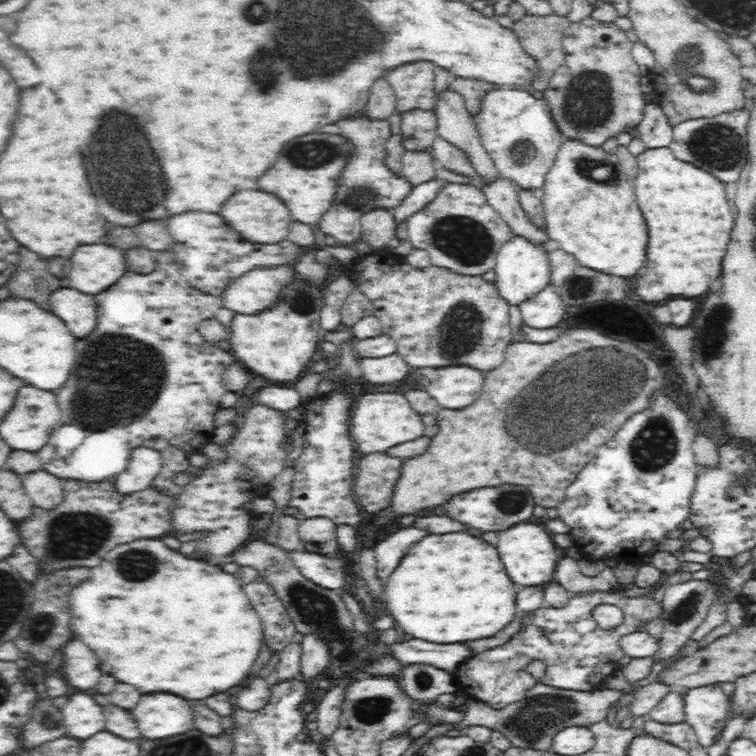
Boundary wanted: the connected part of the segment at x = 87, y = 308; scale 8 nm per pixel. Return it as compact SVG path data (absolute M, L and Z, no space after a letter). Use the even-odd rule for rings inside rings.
M60 287L50 295L49 308L77 340L87 339L95 331L98 308L94 297Z

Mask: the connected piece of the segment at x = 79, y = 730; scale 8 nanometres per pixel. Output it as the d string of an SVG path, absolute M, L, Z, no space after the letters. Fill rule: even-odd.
M82 692L68 696L60 709L62 723L66 729L65 736L83 741L99 732L106 731L103 708L96 703L93 696L86 696Z

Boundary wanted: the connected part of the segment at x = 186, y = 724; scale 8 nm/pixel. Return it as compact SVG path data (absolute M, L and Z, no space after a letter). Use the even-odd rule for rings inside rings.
M142 696L140 702L131 710L136 721L140 738L168 738L195 728L193 702L180 700L178 696Z

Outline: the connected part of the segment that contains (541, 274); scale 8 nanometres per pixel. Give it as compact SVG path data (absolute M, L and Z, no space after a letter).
M513 236L502 246L493 268L496 273L496 280L493 283L501 299L509 306L520 306L520 304L532 300L534 296L538 295L538 292L542 292L546 286L550 285L551 270L547 252L552 247L547 245L544 249L542 245L534 245L518 236Z

